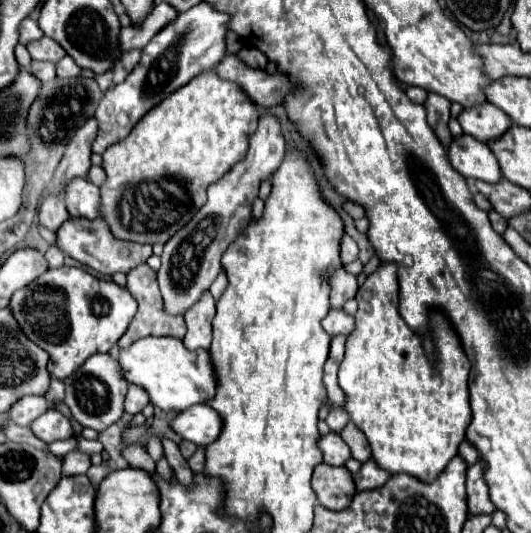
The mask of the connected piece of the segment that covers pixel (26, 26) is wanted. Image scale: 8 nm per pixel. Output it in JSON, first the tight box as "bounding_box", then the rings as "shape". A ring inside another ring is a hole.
{"bounding_box":[19,17,43,45],"shape":[[[31,17],[23,19],[23,21],[21,21],[21,27],[19,27],[19,43],[27,45],[29,41],[35,41],[35,39],[39,39],[39,37],[43,37],[43,31],[41,31],[41,27],[37,25],[37,21],[33,21]]]}

